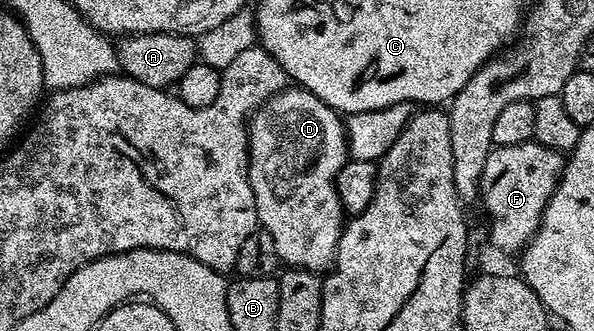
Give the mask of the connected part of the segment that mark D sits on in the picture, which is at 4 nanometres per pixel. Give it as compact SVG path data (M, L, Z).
M288 86L275 96L270 96L260 108L256 108L251 113L251 119L247 121L247 177L249 186L253 190L253 198L257 202L257 214L262 231L269 233L273 238L273 242L277 246L277 254L284 265L304 268L320 274L326 273L334 265L335 251L345 223L345 209L335 189L335 176L346 166L348 159L347 130L340 113L334 112L328 104L321 102L321 98L317 98L312 92L306 92L298 86Z

